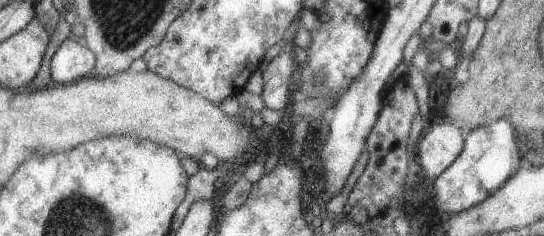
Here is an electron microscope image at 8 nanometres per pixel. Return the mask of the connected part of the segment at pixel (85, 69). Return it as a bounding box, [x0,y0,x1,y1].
[51,37,97,85]

